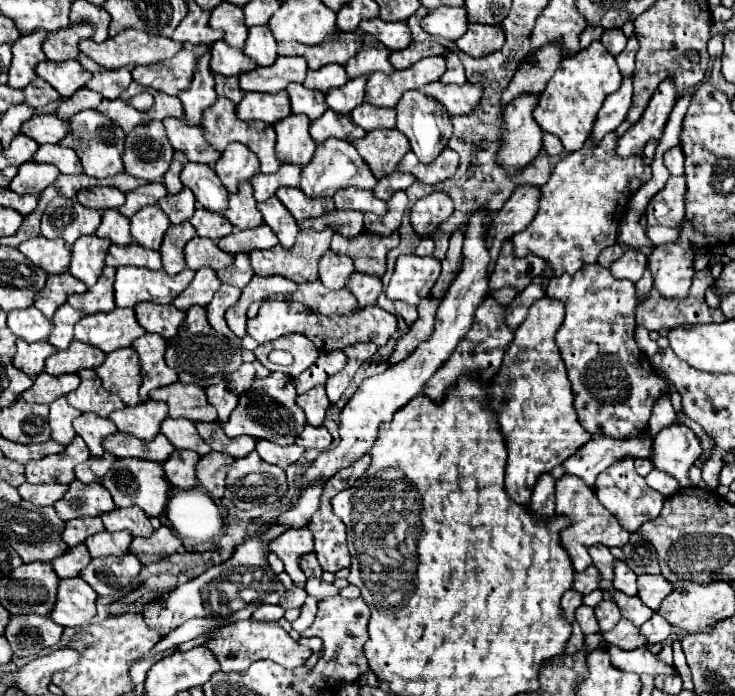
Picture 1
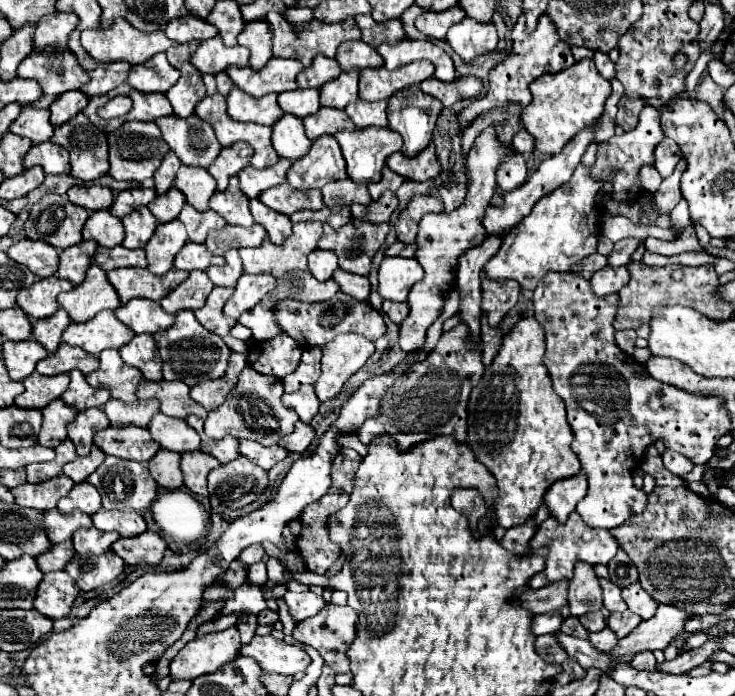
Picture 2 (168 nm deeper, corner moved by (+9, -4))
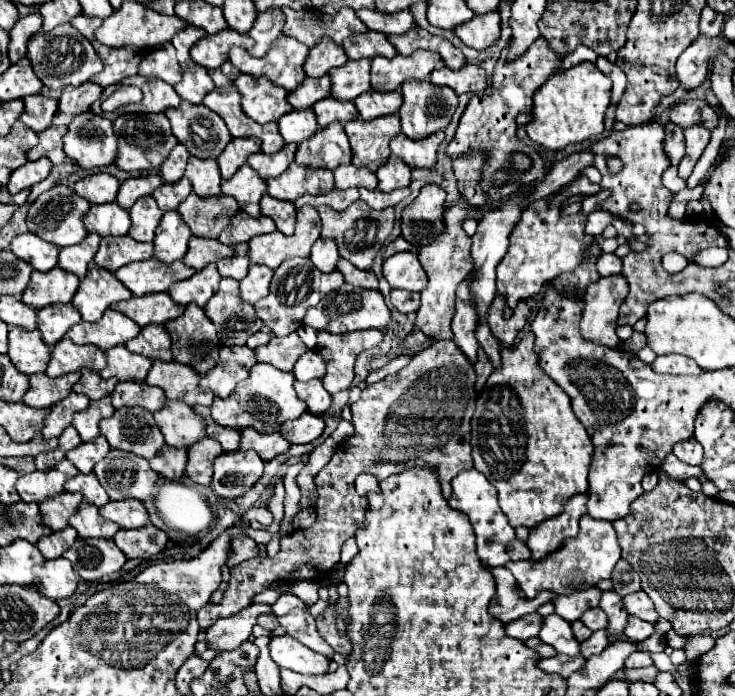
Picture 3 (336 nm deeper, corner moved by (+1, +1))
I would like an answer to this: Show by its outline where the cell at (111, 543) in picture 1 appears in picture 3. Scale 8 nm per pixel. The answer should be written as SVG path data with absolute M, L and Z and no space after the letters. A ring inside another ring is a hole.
M81 501L77 511L73 513L73 517L69 517L69 525L73 529L77 529L77 533L85 539L91 537L105 537L111 539L117 531L119 525L113 521L107 521L105 517L101 517L99 509L87 501Z

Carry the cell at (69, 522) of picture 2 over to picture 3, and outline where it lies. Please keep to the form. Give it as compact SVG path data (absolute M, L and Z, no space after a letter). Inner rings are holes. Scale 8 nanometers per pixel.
M61 491L55 497L43 499L39 503L39 511L41 511L43 525L49 527L51 531L65 529L69 517L73 515L73 511L81 503L81 499L83 499L81 493L69 493L69 491Z

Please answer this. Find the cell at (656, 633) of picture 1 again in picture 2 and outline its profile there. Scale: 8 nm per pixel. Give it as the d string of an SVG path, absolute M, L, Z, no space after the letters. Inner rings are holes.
M643 650L639 654L633 656L633 666L637 666L637 670L655 670L657 668L657 662L655 662L655 656L651 650Z

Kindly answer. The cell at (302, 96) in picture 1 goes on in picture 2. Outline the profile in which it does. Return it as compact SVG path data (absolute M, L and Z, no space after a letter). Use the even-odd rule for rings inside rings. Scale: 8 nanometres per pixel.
M301 88L291 90L285 94L279 94L277 102L285 114L295 114L299 118L311 116L321 108L319 90L301 90Z

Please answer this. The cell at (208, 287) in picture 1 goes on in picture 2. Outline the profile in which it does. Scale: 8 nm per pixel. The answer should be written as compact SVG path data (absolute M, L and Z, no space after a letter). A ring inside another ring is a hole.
M193 270L189 274L189 278L181 286L177 286L171 294L167 294L161 300L161 306L169 314L177 314L183 308L197 310L197 308L201 308L205 304L211 290L213 290L213 282L209 280L207 272Z

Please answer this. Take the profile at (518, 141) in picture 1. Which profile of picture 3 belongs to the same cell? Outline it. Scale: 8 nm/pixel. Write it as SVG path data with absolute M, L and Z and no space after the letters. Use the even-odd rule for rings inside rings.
M463 197L459 205L451 207L445 211L445 233L441 237L435 237L431 245L425 249L417 251L417 257L429 275L429 285L425 291L421 291L421 307L417 311L415 325L425 331L425 335L433 339L451 339L451 319L453 319L453 309L455 309L455 289L457 285L469 277L471 273L471 261L469 261L469 249L471 249L471 237L463 231L463 219L465 217L479 217L481 209L471 207Z

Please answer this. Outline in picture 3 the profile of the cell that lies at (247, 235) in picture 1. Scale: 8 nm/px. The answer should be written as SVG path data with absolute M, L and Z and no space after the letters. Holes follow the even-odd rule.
M237 211L233 221L221 231L219 241L225 245L237 245L241 241L249 241L255 235L263 235L263 233L271 233L275 231L275 225L269 217L249 217L245 211Z

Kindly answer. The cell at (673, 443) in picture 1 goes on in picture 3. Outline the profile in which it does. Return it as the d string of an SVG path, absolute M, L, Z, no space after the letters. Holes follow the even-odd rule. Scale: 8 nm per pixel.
M693 437L679 441L673 447L673 455L689 465L701 465L701 461L703 461L703 449L701 449L701 445L697 445L697 441Z

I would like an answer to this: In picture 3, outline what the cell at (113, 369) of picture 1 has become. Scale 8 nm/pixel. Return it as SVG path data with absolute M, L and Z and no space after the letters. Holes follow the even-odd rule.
M117 345L109 351L105 351L105 355L107 355L107 367L99 373L103 379L115 377L119 381L129 381L129 379L145 381L149 369L151 369L151 363L153 363L147 357L127 351L125 345Z

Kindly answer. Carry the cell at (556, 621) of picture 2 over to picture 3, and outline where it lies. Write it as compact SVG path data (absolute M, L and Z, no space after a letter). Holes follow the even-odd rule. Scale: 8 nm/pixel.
M539 613L521 617L521 619L505 625L505 633L513 639L519 639L519 641L525 641L529 637L537 637L539 629L541 629L541 615Z

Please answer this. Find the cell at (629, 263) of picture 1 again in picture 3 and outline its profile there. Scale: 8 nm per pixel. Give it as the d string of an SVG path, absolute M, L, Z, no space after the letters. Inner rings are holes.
M621 275L599 279L589 285L585 295L585 305L581 313L581 337L585 341L605 345L609 349L621 347L619 337L615 335L619 307L625 299L629 285Z

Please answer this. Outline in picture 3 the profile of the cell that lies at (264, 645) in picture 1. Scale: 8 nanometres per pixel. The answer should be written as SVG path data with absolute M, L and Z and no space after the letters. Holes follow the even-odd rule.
M273 637L269 643L271 659L285 669L303 675L323 675L329 671L329 659L325 655L313 653L309 647L293 641L293 637Z

